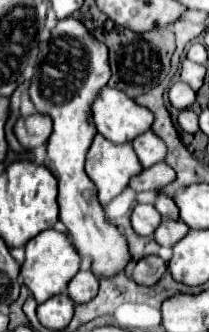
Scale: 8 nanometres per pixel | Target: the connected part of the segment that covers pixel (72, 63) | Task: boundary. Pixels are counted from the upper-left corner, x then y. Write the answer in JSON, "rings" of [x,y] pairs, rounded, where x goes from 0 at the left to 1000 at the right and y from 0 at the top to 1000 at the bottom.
{"rings":[[[325,51],[278,63],[249,87],[230,160],[182,184],[172,226],[144,238],[134,268],[172,334],[239,346],[258,364],[211,497],[278,539],[287,666],[325,684],[364,756],[440,774],[440,822],[459,834],[536,834],[622,786],[593,708],[507,666],[498,630],[459,605],[459,563],[402,515],[402,473],[459,407],[431,316],[459,298],[459,280],[517,250],[517,232],[517,142],[459,123],[373,57]]]}

